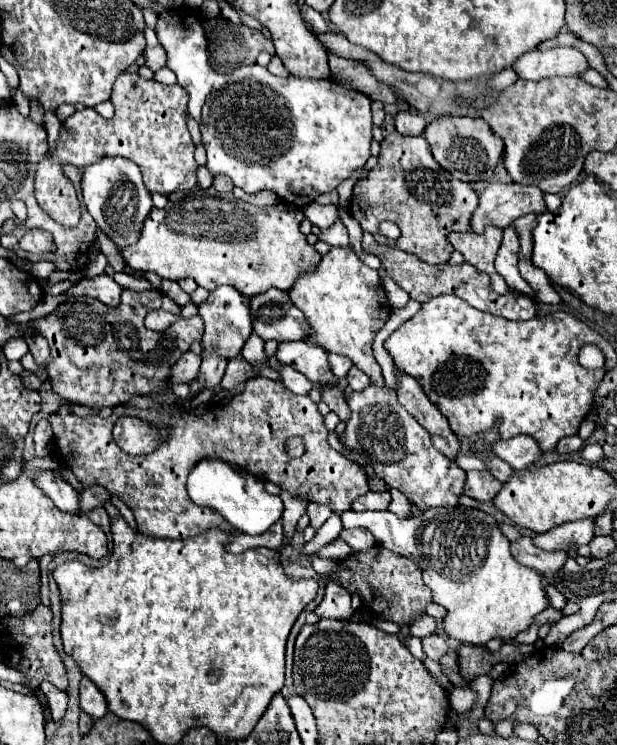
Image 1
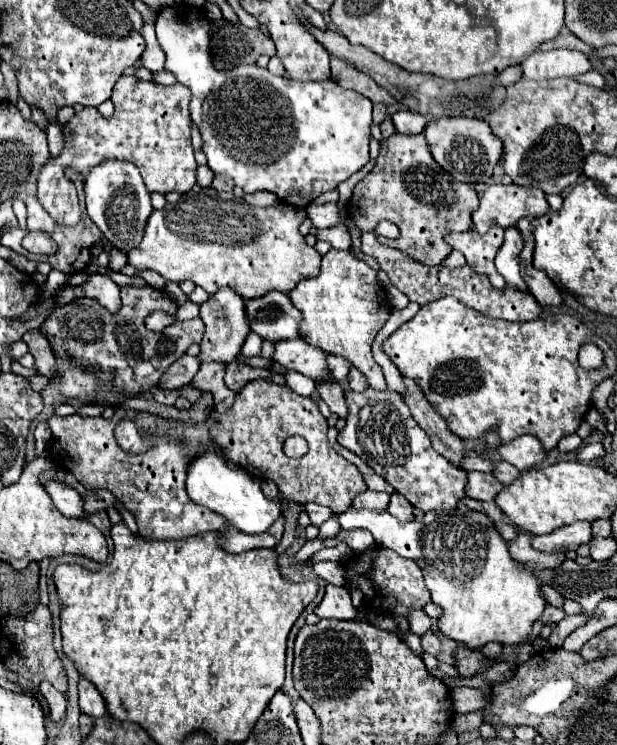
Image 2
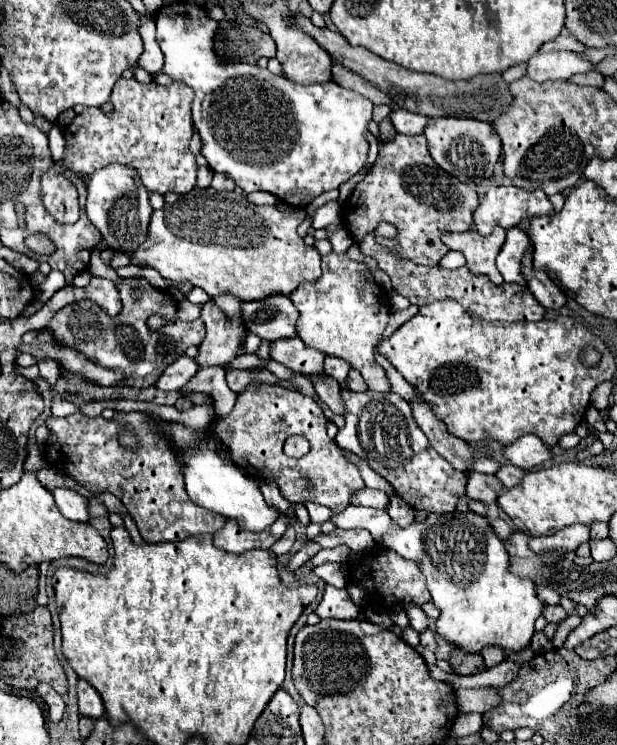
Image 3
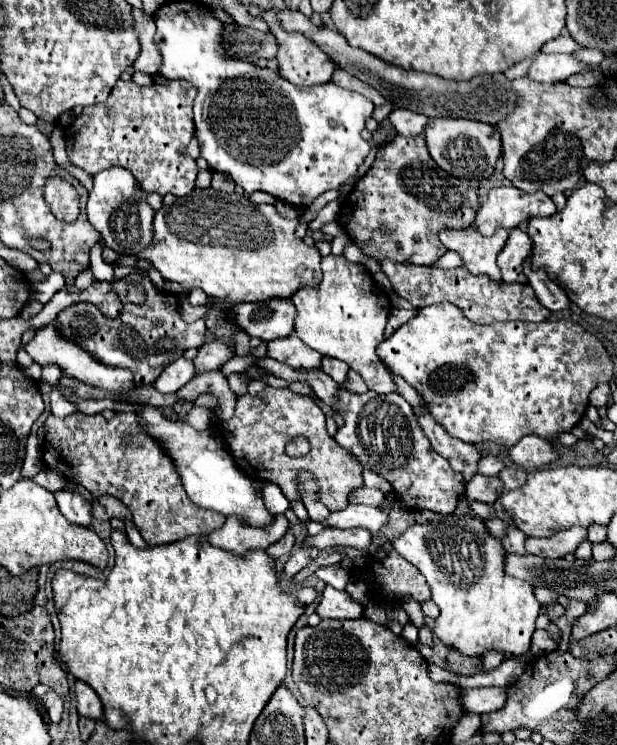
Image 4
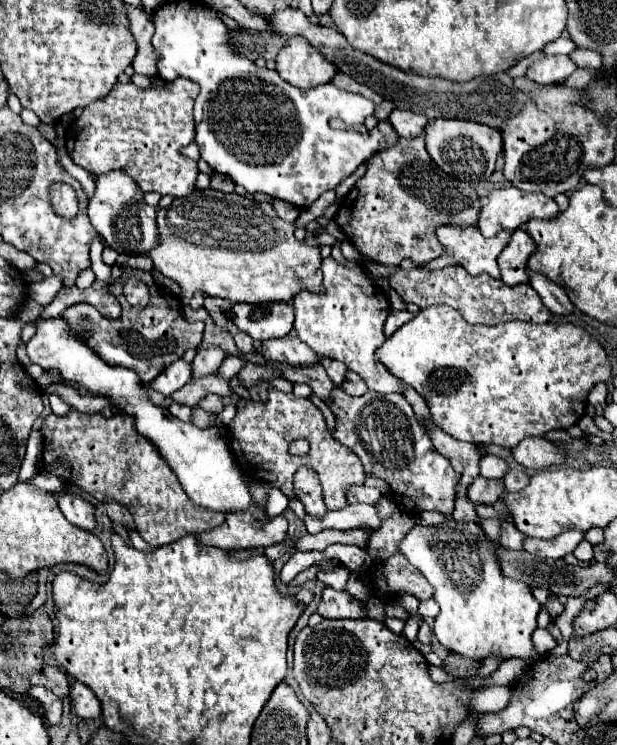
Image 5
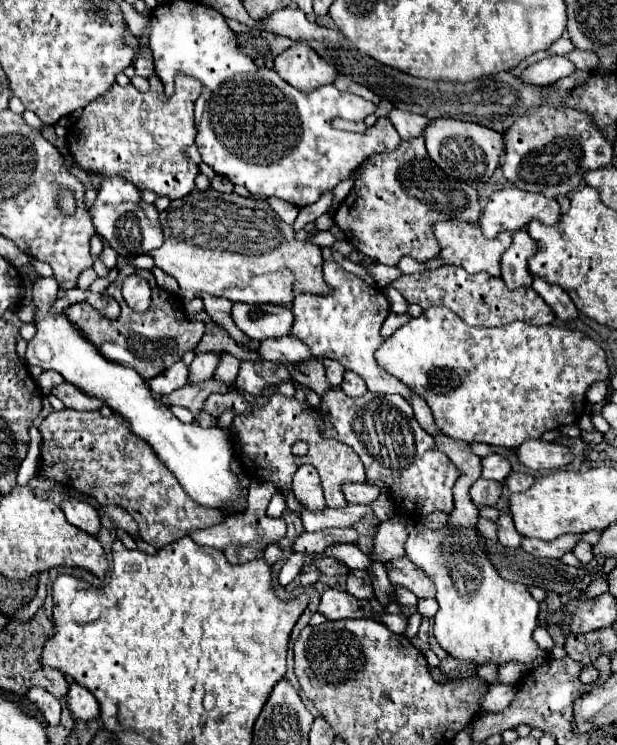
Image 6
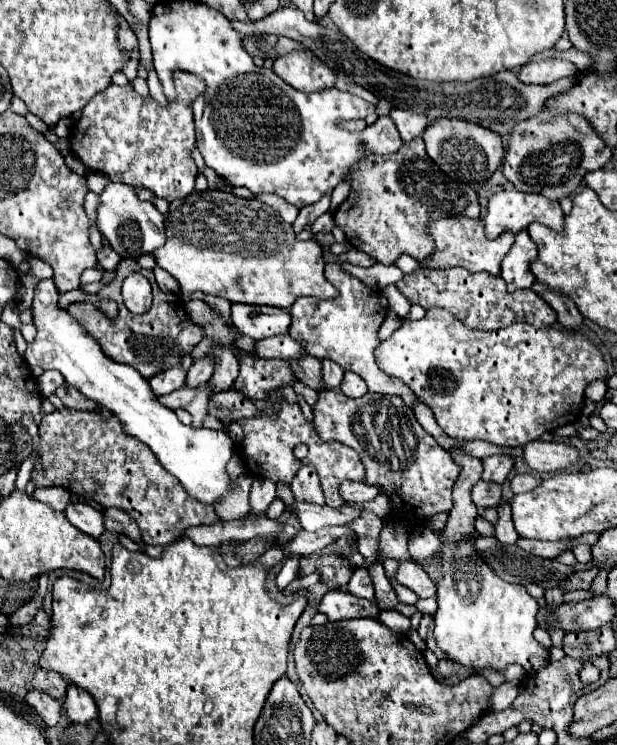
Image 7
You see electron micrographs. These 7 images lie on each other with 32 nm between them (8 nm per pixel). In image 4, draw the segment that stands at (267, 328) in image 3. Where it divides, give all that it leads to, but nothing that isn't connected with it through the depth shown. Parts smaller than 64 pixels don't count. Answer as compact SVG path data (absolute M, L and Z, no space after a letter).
M272 298L266 302L244 302L236 306L240 328L260 340L286 338L294 332L296 308L290 300Z

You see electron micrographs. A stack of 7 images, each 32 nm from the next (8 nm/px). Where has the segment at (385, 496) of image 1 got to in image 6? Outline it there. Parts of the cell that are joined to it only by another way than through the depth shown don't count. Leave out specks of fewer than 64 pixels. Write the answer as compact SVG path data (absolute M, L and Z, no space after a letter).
M344 484L344 496L348 504L372 504L380 496L380 488L370 484Z

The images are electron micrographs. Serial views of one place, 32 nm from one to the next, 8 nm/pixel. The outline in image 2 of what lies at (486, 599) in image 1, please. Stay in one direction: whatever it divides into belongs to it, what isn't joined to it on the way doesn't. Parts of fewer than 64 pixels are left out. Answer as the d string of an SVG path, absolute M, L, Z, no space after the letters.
M348 508L338 514L342 528L370 530L376 544L414 560L424 572L432 602L444 608L438 628L444 636L468 648L482 648L486 642L520 644L546 608L540 580L508 552L508 542L500 536L494 522L470 508L430 510L422 520L400 522L390 512Z

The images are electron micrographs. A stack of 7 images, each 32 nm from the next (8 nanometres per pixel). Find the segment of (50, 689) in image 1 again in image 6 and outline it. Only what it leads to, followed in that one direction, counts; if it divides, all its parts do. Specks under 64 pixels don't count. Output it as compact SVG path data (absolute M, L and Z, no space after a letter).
M38 686L30 688L26 696L28 696L30 702L34 702L34 704L38 706L38 710L44 714L44 718L46 718L46 722L48 722L50 726L58 726L58 724L60 724L62 704L60 704L60 700L58 700L56 696L52 696L48 690L38 688Z

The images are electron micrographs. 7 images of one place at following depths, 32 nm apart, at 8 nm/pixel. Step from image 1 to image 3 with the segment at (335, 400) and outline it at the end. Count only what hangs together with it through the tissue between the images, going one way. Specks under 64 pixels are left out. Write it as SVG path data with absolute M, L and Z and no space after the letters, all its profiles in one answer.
M318 376L318 378L310 378L314 382L314 390L318 394L318 398L322 402L328 404L328 408L334 412L334 414L340 414L344 416L346 410L344 410L344 402L342 402L342 390L340 390L340 384L336 380L332 380L330 376Z

